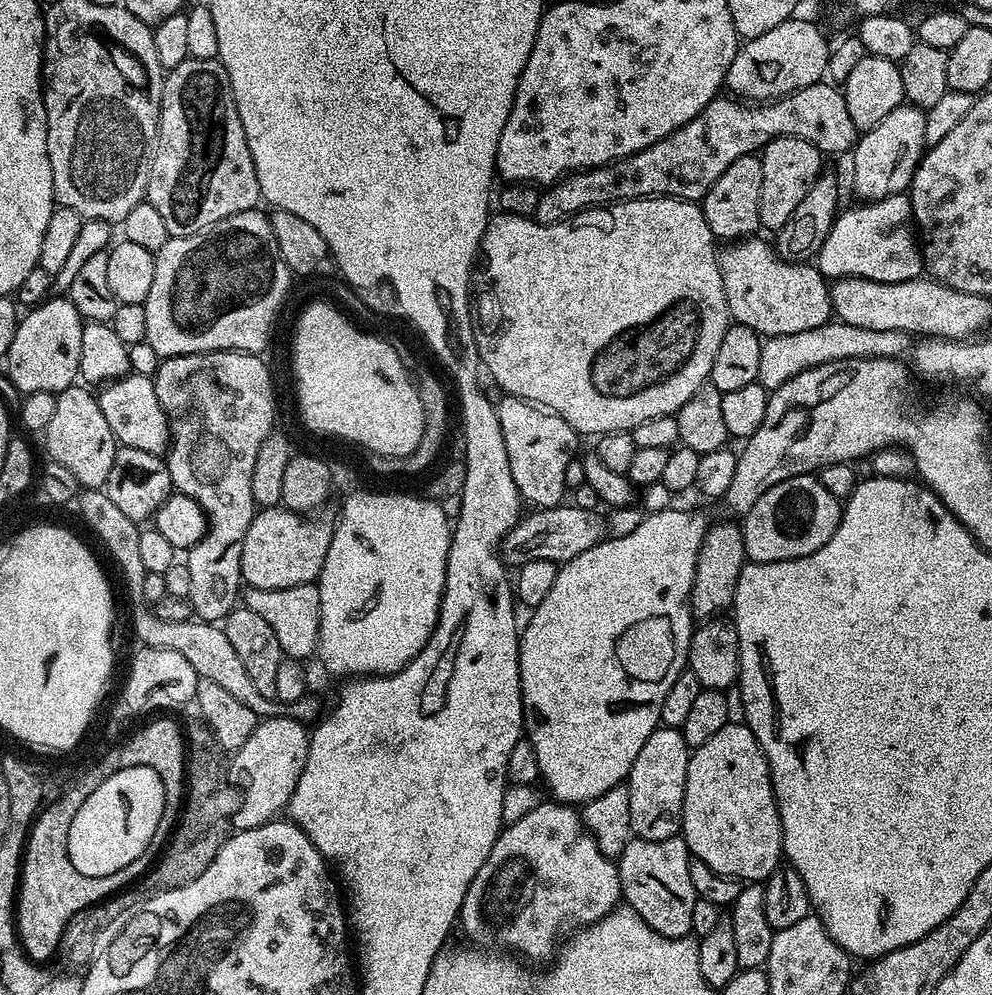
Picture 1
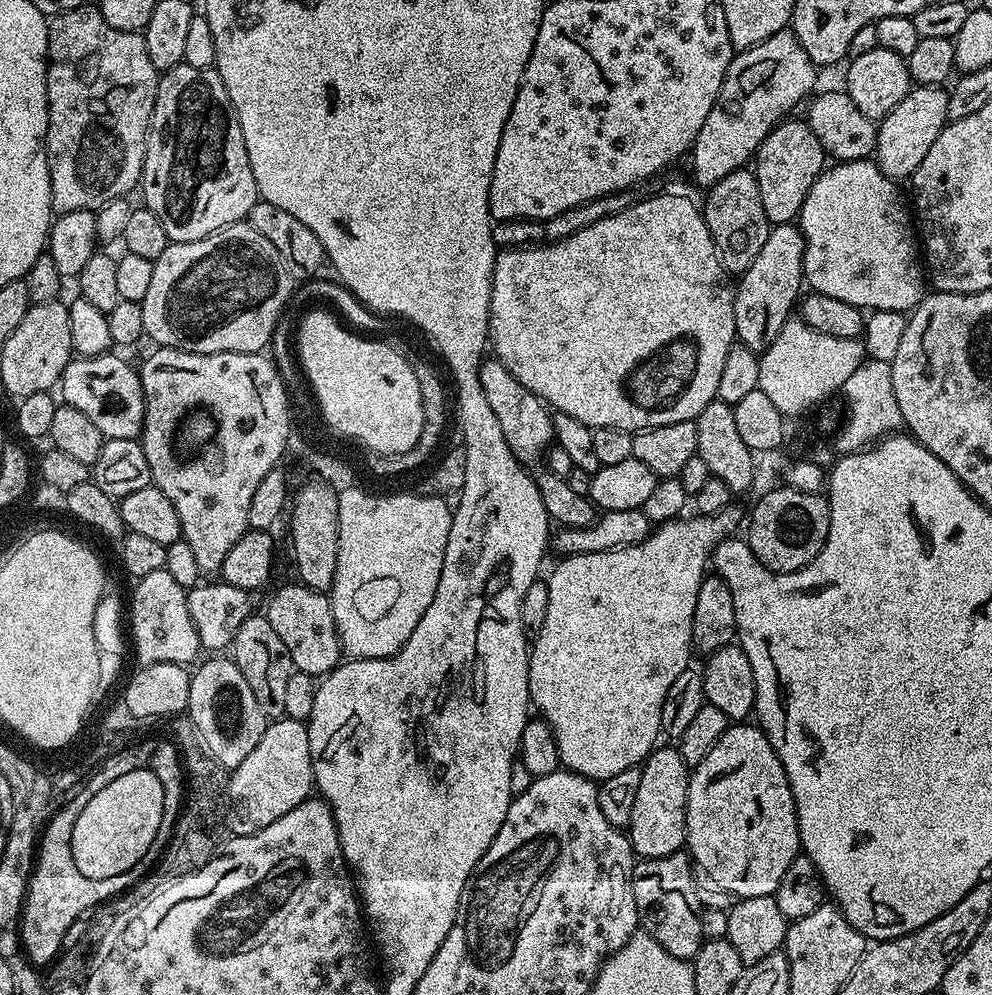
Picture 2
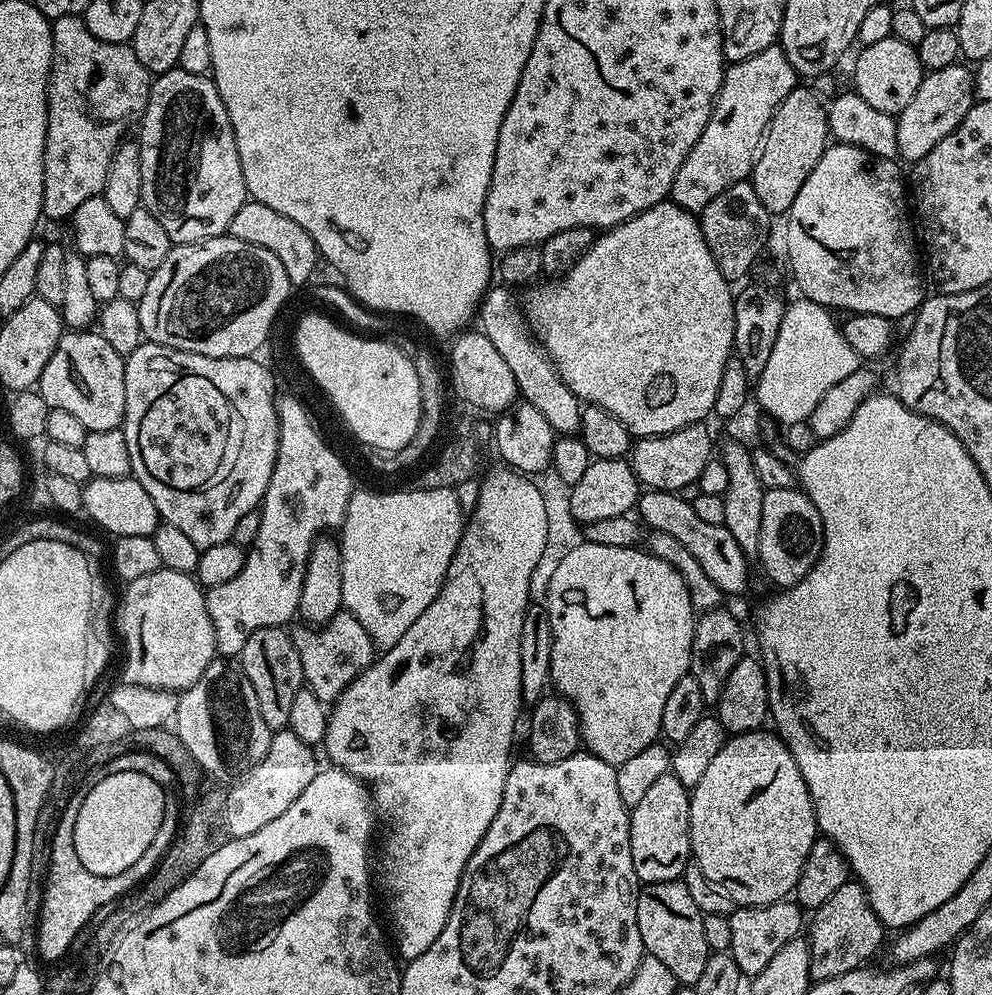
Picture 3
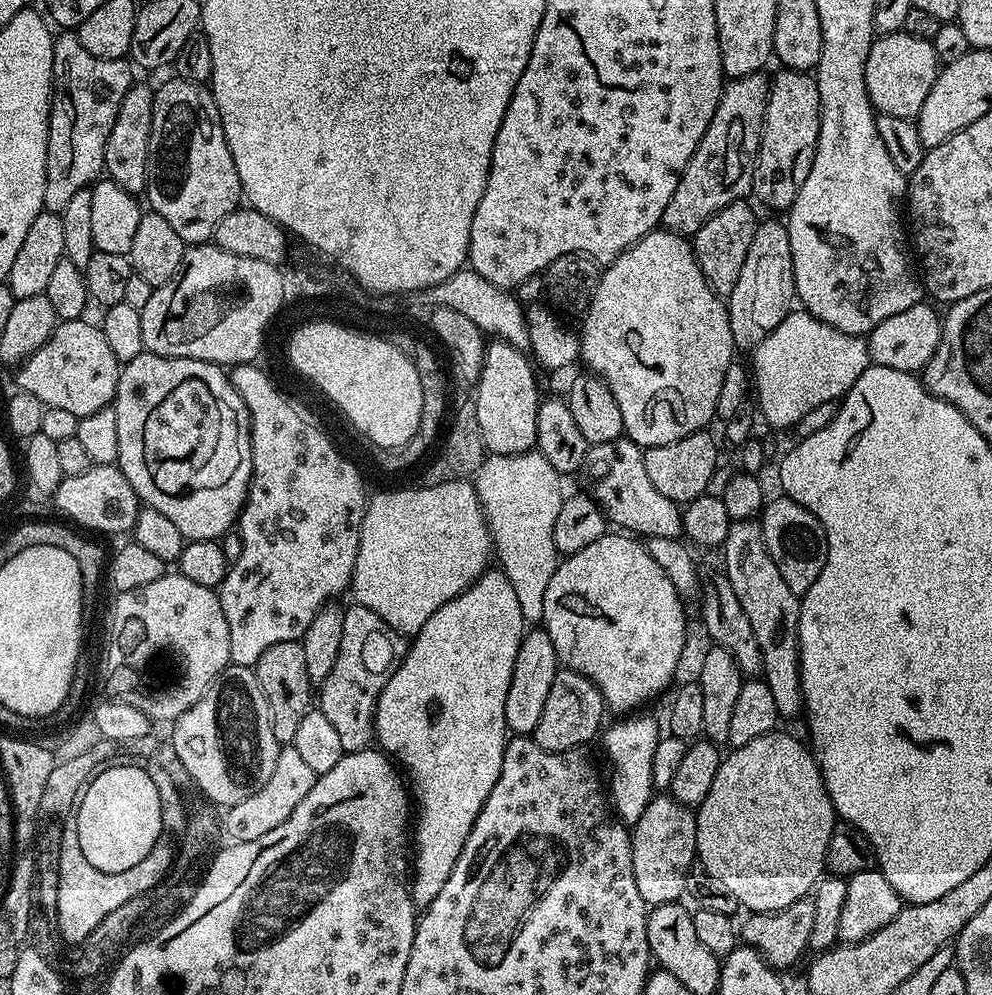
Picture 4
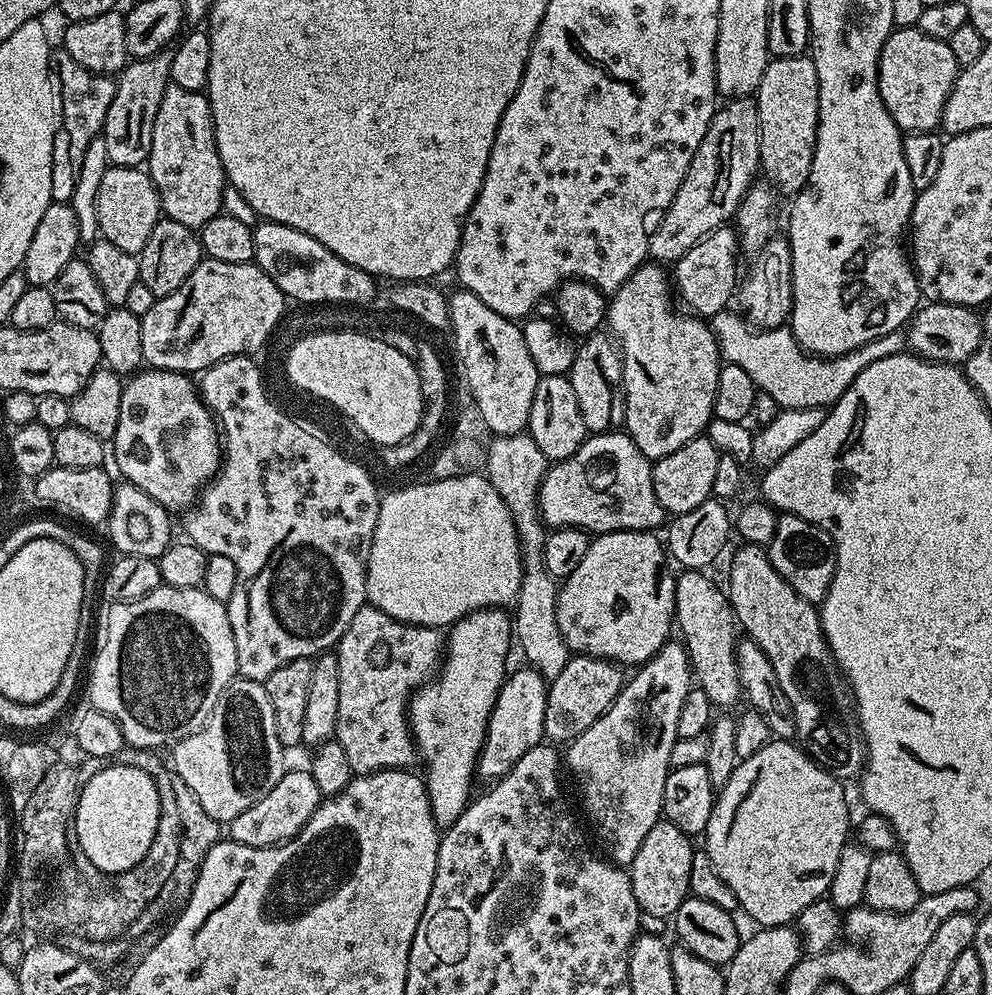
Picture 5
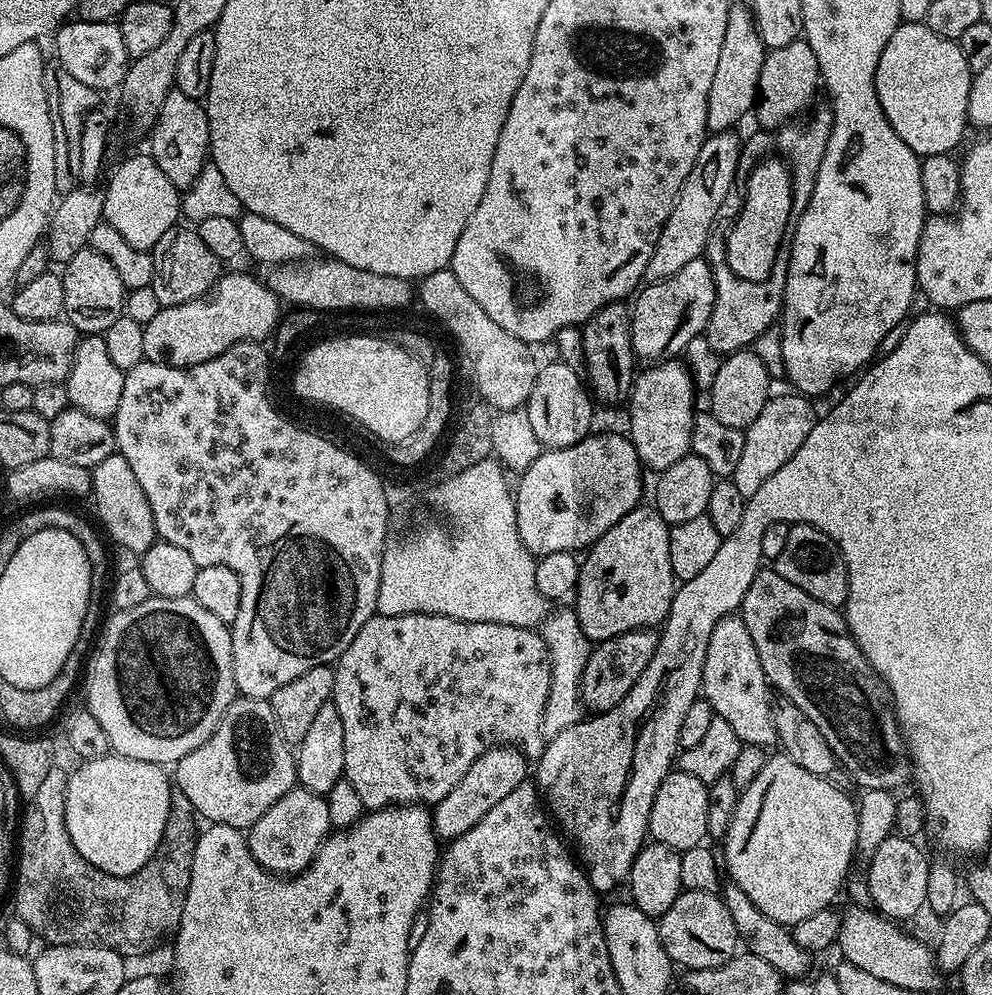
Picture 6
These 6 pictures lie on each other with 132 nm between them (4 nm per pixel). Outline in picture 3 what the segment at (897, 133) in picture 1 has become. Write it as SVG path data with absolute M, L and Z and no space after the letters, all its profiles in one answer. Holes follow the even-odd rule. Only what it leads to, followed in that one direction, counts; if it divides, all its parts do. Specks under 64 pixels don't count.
M957 62L925 75L924 81L918 86L918 94L914 94L910 103L896 116L898 157L901 161L915 162L926 158L926 154L930 154L930 150L934 150L934 146L938 146L938 142L942 142L946 134L956 129L962 118L966 118L976 100L973 75L973 69L964 62Z

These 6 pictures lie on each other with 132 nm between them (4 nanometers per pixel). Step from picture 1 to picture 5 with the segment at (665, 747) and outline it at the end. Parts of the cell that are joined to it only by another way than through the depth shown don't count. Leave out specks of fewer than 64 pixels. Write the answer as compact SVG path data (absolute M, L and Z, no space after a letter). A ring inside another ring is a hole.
M661 819L646 834L642 846L638 846L638 854L634 854L630 865L632 889L641 913L648 916L675 917L678 906L688 899L690 893L690 862L694 851L693 841L678 826Z

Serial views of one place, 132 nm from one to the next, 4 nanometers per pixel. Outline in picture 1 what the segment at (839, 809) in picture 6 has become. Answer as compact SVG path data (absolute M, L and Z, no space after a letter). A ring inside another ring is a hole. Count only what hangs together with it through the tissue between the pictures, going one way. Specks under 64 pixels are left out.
M730 722L726 726L722 726L722 730L718 730L718 734L714 734L714 738L709 738L707 742L702 742L702 746L691 749L688 758L688 769L686 770L684 809L682 810L680 832L684 837L689 853L695 859L706 862L706 866L710 866L710 870L714 870L723 876L733 876L734 879L741 882L763 882L768 879L771 872L781 867L784 847L782 846L782 822L778 814L776 795L772 789L772 779L770 778L770 770L764 757L764 751L758 746L758 738L754 738L754 734L749 730L747 724Z

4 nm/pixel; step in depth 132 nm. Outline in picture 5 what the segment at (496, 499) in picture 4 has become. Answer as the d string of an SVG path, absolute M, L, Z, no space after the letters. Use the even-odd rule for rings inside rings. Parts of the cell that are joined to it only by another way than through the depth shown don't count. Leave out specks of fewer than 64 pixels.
M516 432L513 436L496 436L489 443L486 475L494 490L502 494L502 502L506 502L514 518L520 552L524 556L524 577L514 605L514 640L518 648L524 651L528 659L525 661L551 682L558 678L558 674L562 674L562 666L566 666L570 649L562 630L558 630L558 581L544 568L546 525L540 518L540 487L549 467L550 461L544 457L542 450L538 450L534 438L524 432Z

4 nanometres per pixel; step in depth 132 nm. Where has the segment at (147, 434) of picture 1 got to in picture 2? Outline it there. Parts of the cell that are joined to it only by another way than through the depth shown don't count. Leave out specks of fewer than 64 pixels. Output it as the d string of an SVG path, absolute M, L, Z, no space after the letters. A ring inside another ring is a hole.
M112 355L76 356L69 360L60 376L58 392L63 403L70 404L74 410L82 410L82 414L86 414L86 418L98 426L105 440L134 440L144 430L144 395L140 374L122 357Z

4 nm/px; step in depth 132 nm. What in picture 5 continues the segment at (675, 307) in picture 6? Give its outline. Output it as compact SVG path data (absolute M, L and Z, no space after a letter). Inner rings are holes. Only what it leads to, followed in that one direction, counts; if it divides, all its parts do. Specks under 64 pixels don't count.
M735 227L715 228L706 238L702 238L682 258L675 261L674 292L679 303L689 313L701 318L710 318L714 314L725 311L733 302L738 292L736 278L736 252L738 253L738 237ZM681 300L681 301L680 301ZM688 307L688 308L687 308Z

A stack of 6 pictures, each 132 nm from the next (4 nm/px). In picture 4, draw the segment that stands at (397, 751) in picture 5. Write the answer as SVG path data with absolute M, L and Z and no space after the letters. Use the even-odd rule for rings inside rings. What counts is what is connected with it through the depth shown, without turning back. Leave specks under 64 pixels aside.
M355 602L349 604L349 608L343 609L342 646L338 646L338 658L334 658L334 670L330 670L330 674L326 674L326 678L318 685L318 707L322 714L326 714L327 720L334 725L334 730L338 730L338 738L342 741L344 751L357 752L369 747L373 739L372 718L376 714L380 691L386 686L394 670L398 670L398 666L404 661L409 641L401 636L398 630L382 622L382 618L374 614L374 610L366 610L366 606Z

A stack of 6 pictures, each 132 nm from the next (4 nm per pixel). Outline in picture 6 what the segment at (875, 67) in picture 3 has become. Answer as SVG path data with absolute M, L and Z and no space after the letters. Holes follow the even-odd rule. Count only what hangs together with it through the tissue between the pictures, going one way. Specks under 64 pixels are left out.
M901 23L890 34L890 42L886 42L886 50L882 50L882 58L878 58L876 71L876 93L882 106L882 114L894 126L894 134L910 146L917 156L933 156L934 154L952 154L957 150L960 139L964 136L964 128L969 127L968 107L970 106L970 86L973 73L966 62L966 54L962 54L959 43L942 38L942 34L934 34L927 23Z

